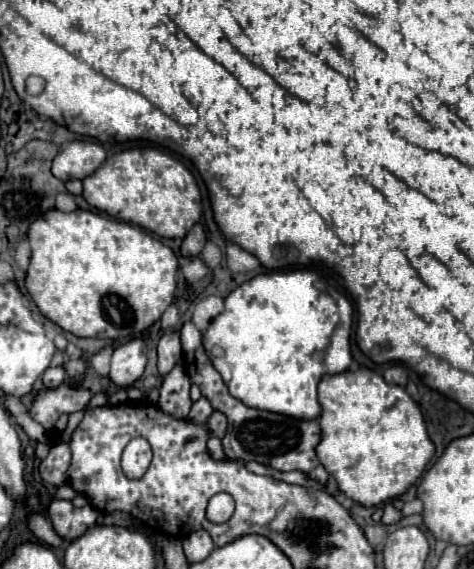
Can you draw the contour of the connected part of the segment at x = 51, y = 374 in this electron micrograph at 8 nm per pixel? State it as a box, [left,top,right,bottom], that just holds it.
[43,367,65,387]

